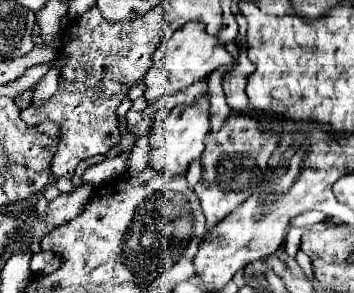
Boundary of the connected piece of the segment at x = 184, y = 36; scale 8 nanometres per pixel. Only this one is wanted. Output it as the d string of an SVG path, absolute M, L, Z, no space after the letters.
M190 21L184 27L180 27L170 39L166 39L162 45L154 49L154 63L150 71L144 77L146 83L146 101L154 103L164 95L174 95L188 85L208 77L212 71L216 71L222 65L232 65L234 57L224 49L222 41L214 35L206 33L206 25L198 21Z

